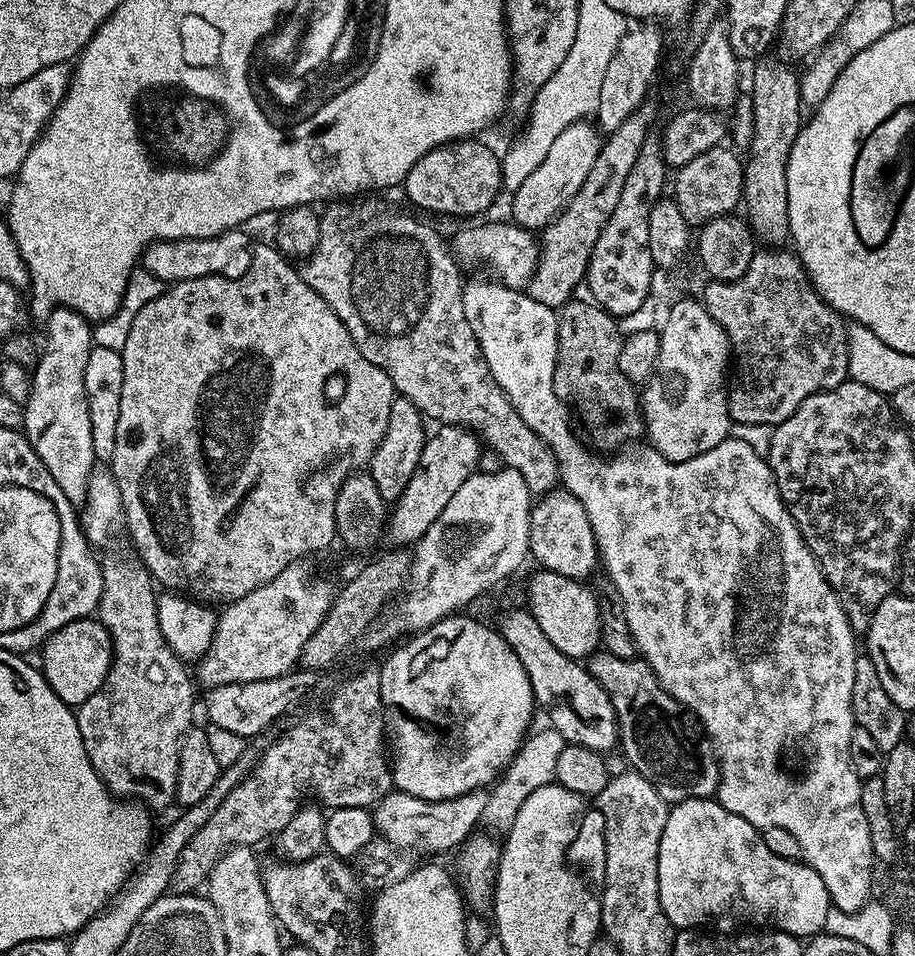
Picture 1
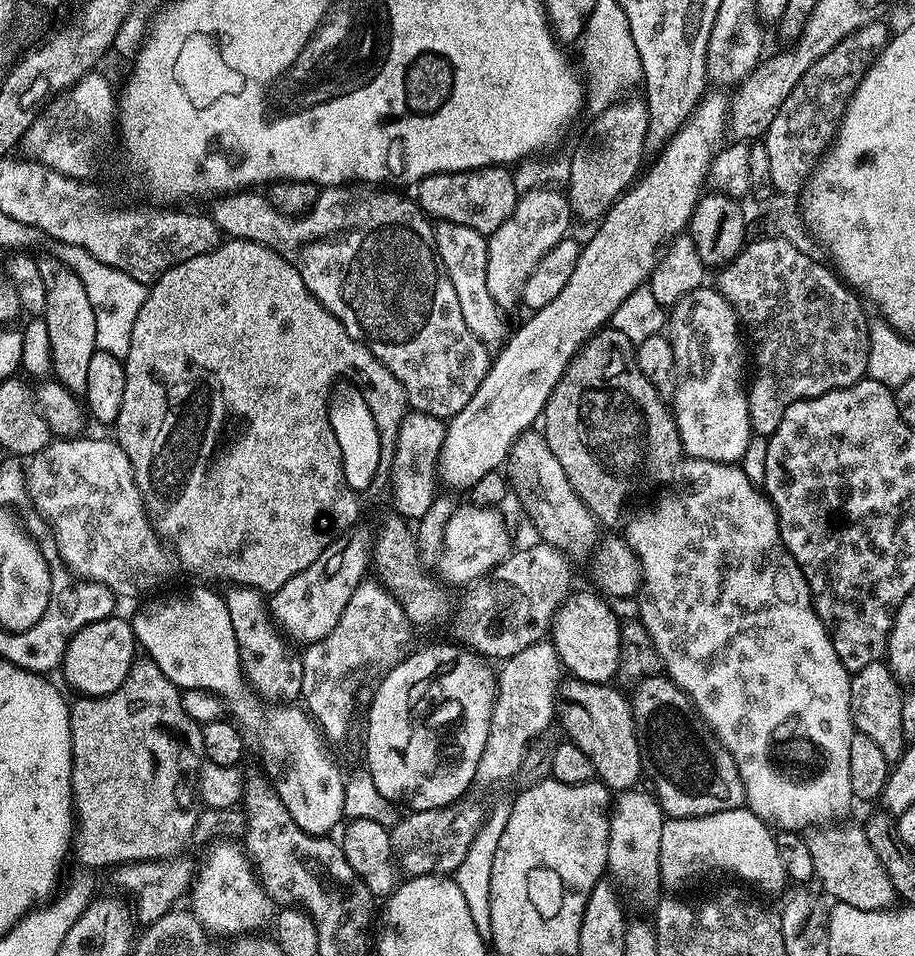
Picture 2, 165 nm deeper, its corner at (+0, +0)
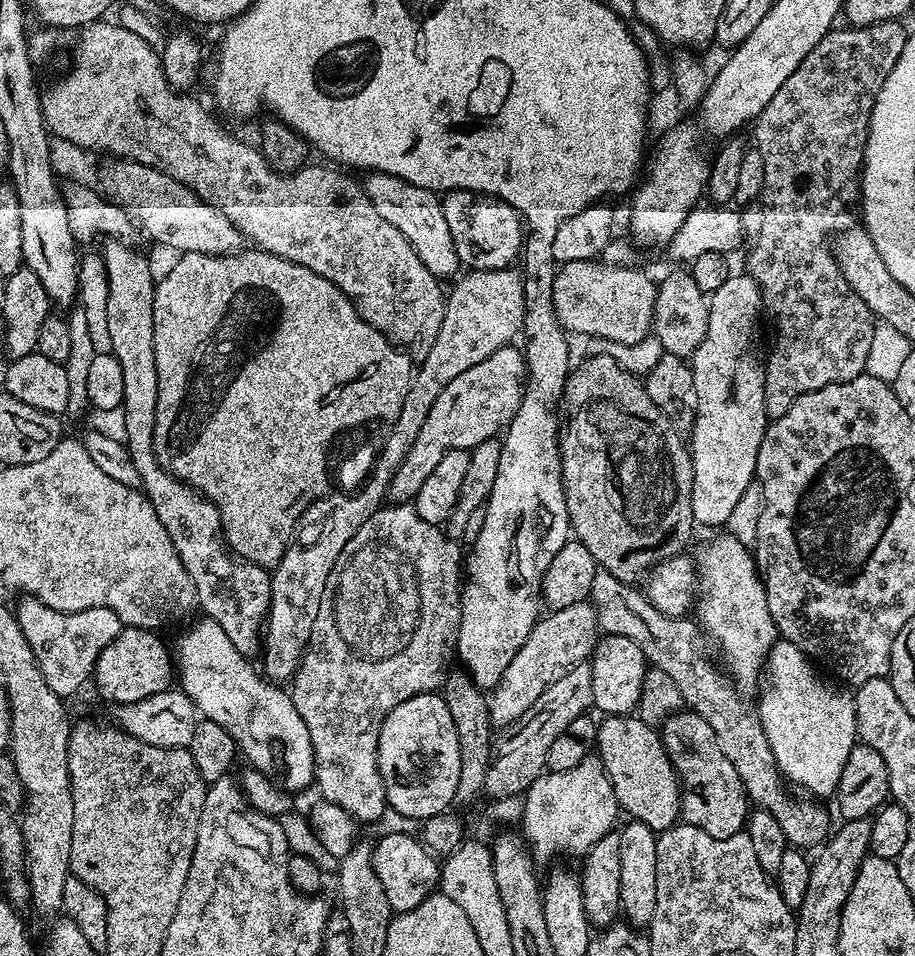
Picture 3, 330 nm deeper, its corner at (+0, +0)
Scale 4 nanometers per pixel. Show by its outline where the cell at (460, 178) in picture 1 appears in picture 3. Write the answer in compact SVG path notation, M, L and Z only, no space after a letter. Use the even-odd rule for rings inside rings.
M453 188L452 191L443 193L440 205L442 214L446 214L446 226L450 226L450 234L456 243L456 253L465 269L477 272L498 270L515 265L517 263L515 260L521 259L522 249L526 244L526 228L522 223L521 213L511 208L506 201L497 200L494 196L479 192L467 192L461 188Z

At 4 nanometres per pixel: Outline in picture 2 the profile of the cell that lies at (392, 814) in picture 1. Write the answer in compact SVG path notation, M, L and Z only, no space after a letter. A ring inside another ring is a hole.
M547 639L538 641L534 646L526 646L522 654L514 654L499 665L498 675L495 677L496 698L492 702L492 717L490 730L486 734L486 746L482 750L482 758L478 758L475 783L496 784L499 780L508 780L512 775L521 771L524 757L529 751L532 739L539 732L548 728L548 723L554 720L558 712L558 689L562 683L562 665L556 647Z

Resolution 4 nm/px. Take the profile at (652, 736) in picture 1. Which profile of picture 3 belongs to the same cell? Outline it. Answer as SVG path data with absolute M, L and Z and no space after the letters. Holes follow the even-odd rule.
M683 711L674 713L665 722L664 728L659 729L660 741L664 743L666 754L676 771L676 779L680 782L680 816L683 823L714 838L725 840L739 836L750 811L742 778L738 778L738 770L734 770L734 762L726 758L710 722L706 722L706 718L697 712Z

